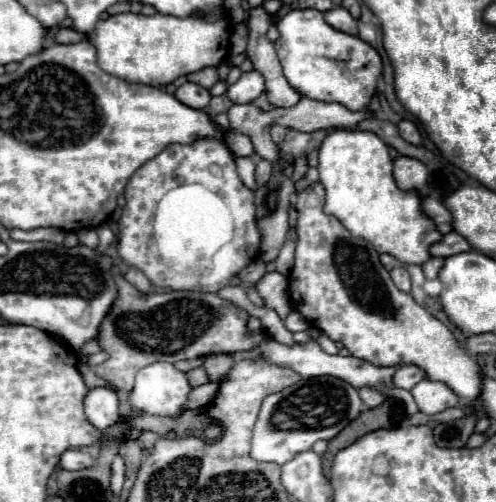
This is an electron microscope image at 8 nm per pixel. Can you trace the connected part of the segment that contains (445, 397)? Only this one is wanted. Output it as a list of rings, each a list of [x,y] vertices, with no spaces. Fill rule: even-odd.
[[[428,378],[418,382],[410,392],[414,396],[414,402],[418,404],[418,410],[424,414],[438,414],[460,404],[460,398],[446,384]]]

